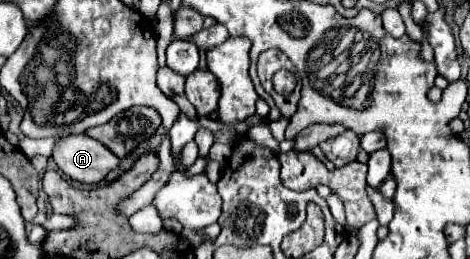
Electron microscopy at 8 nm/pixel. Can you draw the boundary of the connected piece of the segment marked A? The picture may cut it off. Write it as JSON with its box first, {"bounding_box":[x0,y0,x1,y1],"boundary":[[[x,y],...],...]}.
{"bounding_box":[53,134,119,184],"boundary":[[[87,134],[61,138],[55,144],[53,160],[59,170],[81,184],[99,184],[107,172],[119,166],[119,158]]]}

